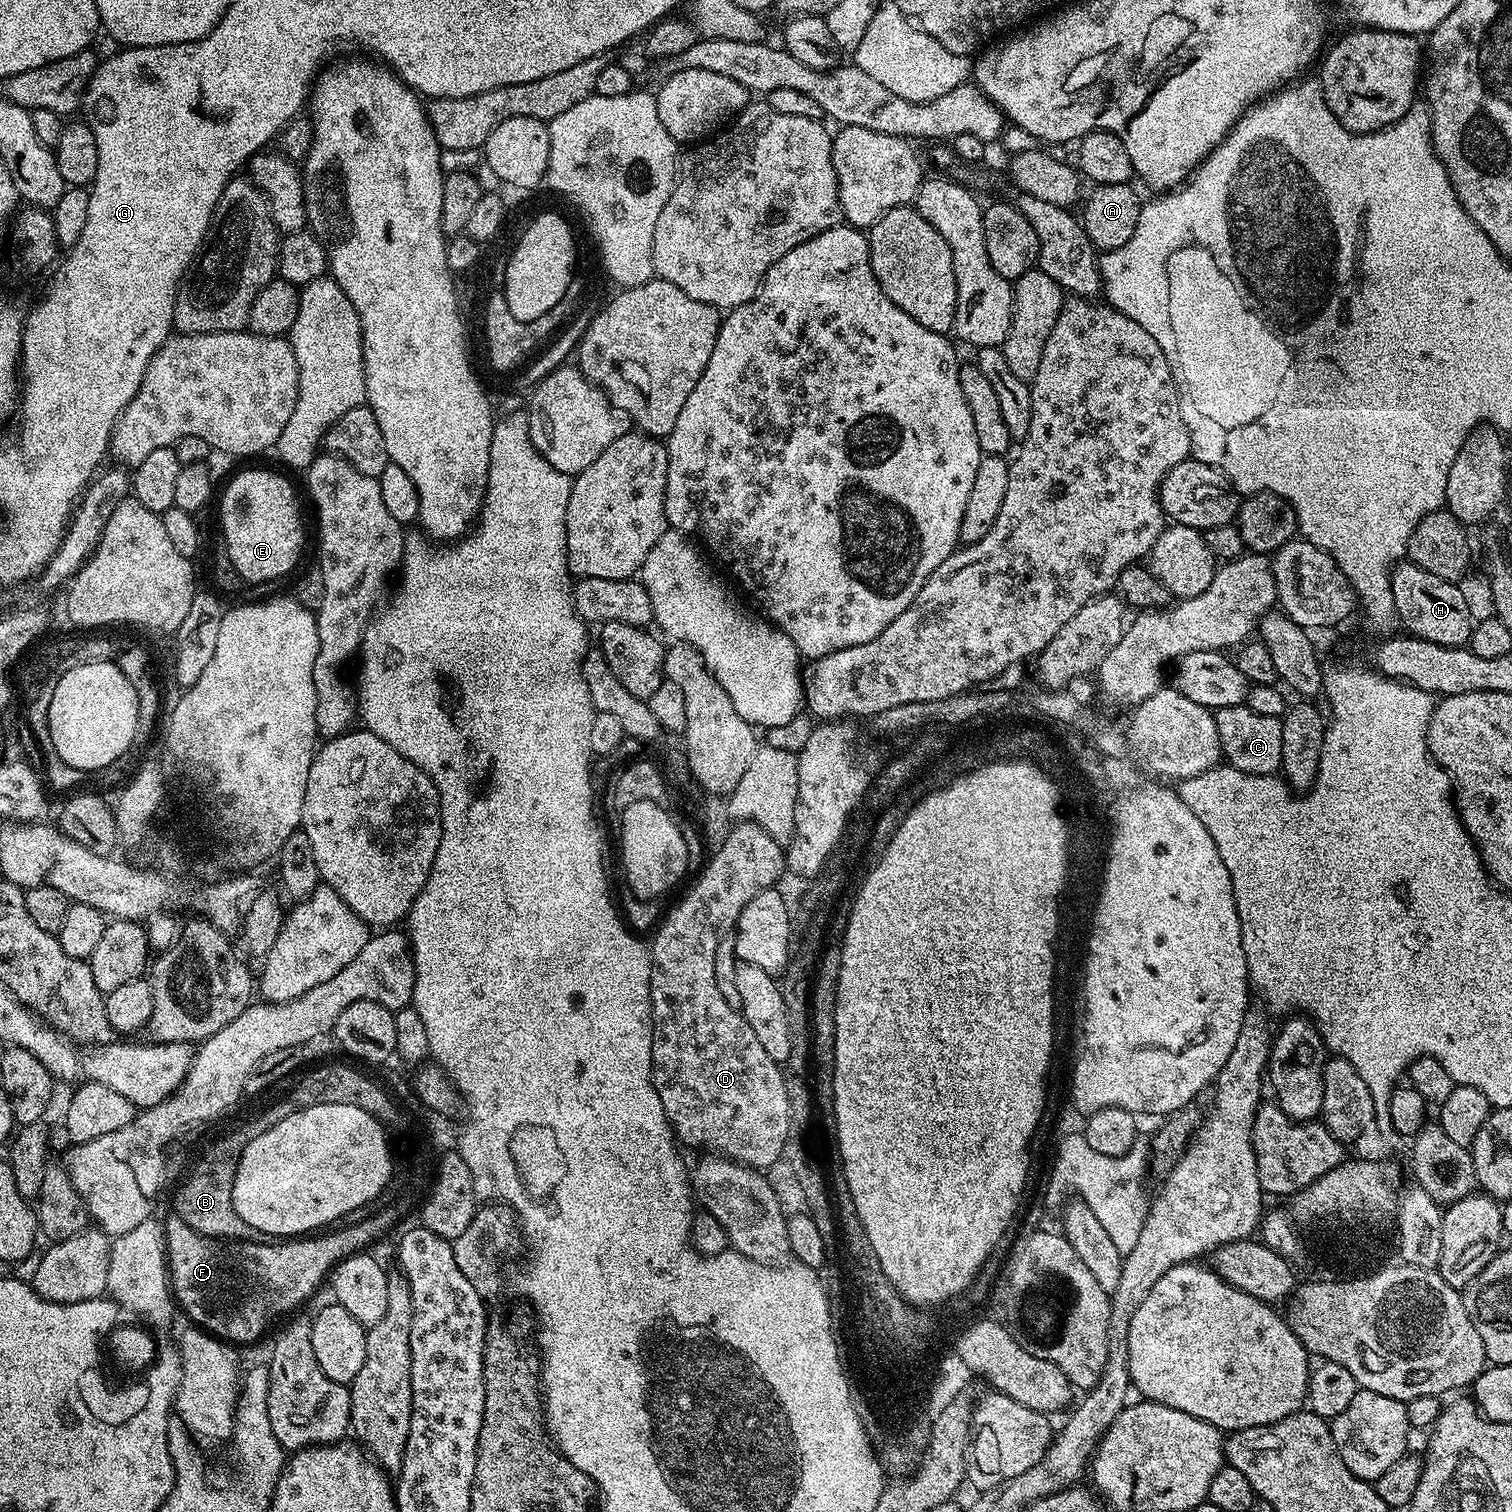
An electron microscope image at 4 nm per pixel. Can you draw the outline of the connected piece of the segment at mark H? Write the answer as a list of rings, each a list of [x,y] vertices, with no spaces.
[[[1401,562],[1392,570],[1392,593],[1396,607],[1395,619],[1404,623],[1403,631],[1438,646],[1458,648],[1467,645],[1474,615],[1468,609],[1468,600],[1459,583],[1438,578],[1430,570],[1411,562]]]

